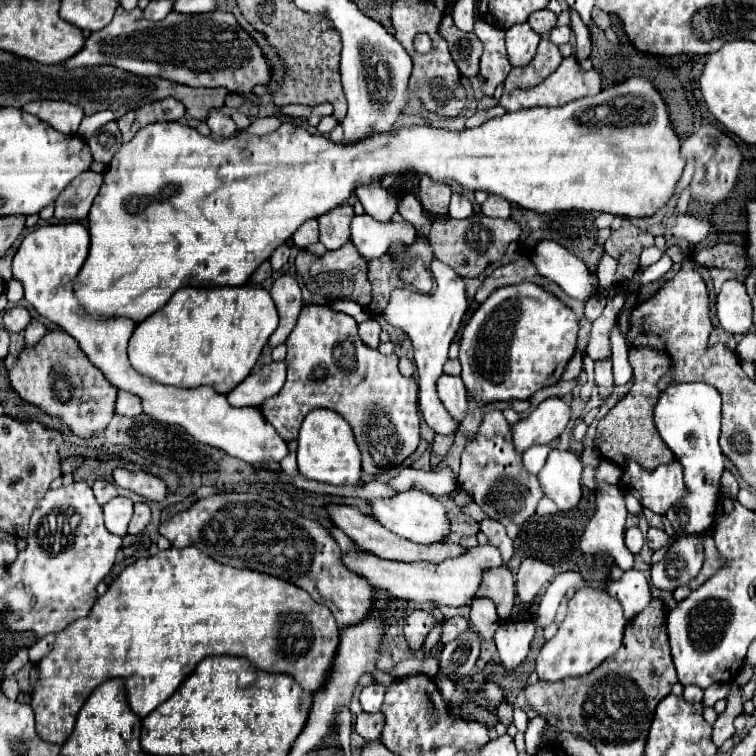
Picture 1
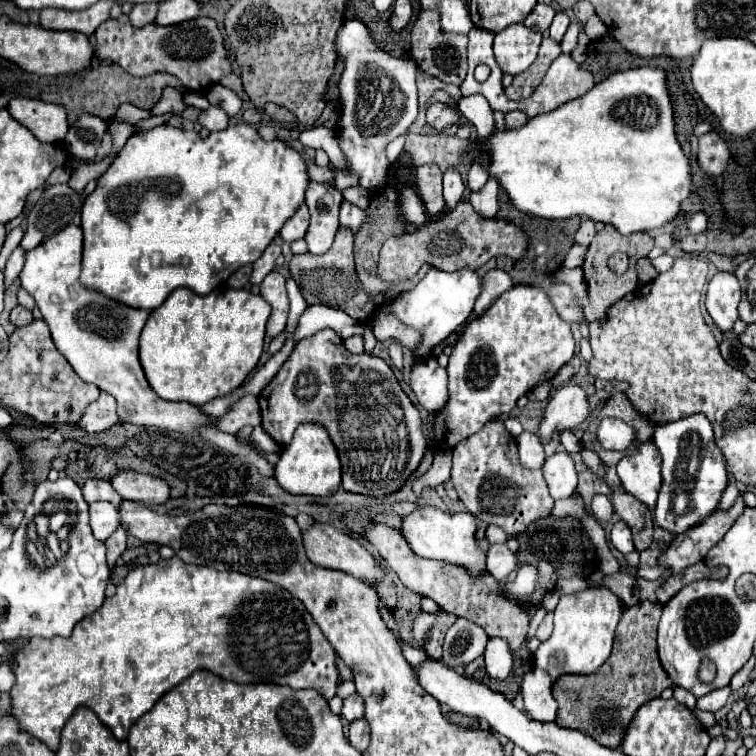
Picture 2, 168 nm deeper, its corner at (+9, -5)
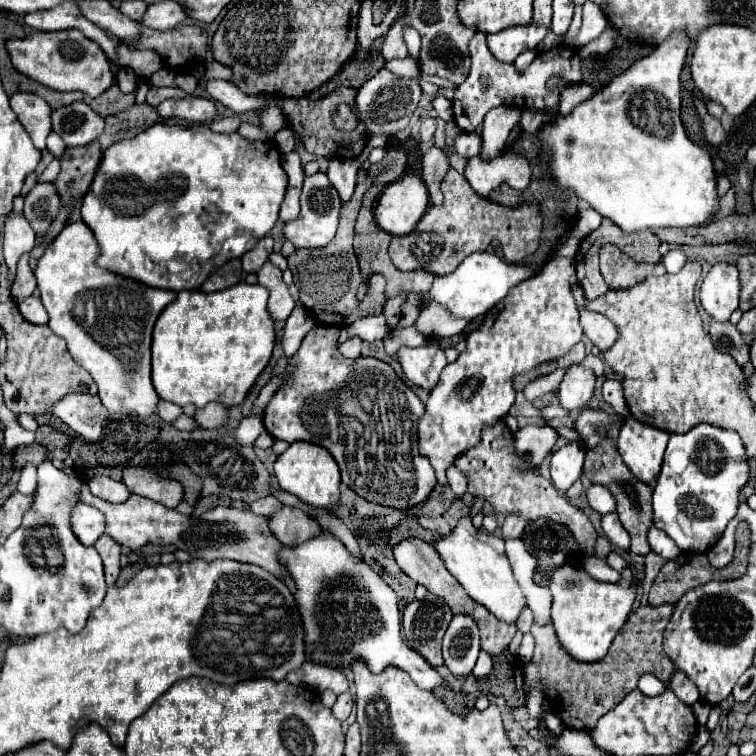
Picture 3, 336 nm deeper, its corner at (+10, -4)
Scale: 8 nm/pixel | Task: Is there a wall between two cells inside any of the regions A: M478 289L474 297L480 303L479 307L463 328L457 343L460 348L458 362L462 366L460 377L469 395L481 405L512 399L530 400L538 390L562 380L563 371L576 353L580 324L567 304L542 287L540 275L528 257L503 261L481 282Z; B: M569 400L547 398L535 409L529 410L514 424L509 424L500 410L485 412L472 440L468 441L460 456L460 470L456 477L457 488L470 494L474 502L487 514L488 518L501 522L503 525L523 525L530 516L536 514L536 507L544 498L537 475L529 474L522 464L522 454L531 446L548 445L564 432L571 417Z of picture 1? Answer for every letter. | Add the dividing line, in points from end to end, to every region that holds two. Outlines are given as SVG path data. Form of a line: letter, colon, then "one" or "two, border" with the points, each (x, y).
A: two, border (540, 284), (525, 280), (519, 283), (501, 285), (480, 303)
B: two, border (510, 424), (511, 443), (521, 455)

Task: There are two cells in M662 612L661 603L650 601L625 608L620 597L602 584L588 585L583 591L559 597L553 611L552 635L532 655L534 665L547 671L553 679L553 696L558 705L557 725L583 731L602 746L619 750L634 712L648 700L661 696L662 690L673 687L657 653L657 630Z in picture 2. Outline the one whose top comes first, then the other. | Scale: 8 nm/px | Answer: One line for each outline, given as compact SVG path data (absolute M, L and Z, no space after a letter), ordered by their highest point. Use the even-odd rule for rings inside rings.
M602 584L588 585L583 591L561 595L553 611L552 635L533 653L534 665L547 671L554 683L560 675L593 674L606 662L611 653L623 610L620 597Z
M643 601L624 607L606 662L593 674L558 677L553 686L558 705L557 725L583 731L602 746L619 750L634 712L648 700L661 696L662 690L673 687L657 653L657 630L662 612L659 602Z

